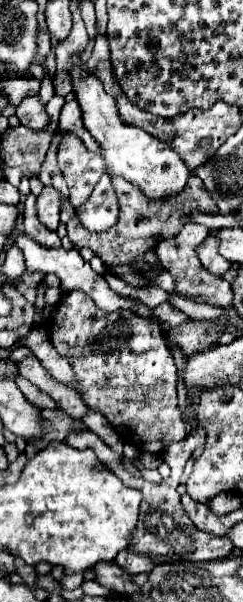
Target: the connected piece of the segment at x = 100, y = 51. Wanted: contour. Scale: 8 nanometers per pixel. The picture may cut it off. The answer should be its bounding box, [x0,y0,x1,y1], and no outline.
[70,28,190,198]

